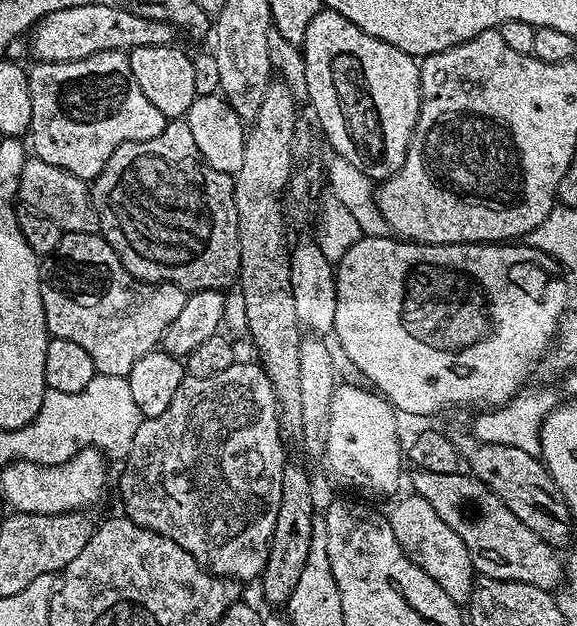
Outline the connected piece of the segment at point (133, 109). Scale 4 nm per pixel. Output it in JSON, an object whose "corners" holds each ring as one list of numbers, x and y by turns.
{"corners":[[103,51,99,55,91,55,87,59,79,59,71,63,51,63,42,61,28,70,31,87,31,127,27,134,31,142,32,156,43,159,43,163,51,163,51,167,63,167,63,171,71,171,71,175,80,181,92,182,98,177,111,155,123,143,155,139,165,129,167,119,159,107,151,104,151,99,143,95,139,83,135,83,135,75,131,75,131,67,126,54,115,51]]}

